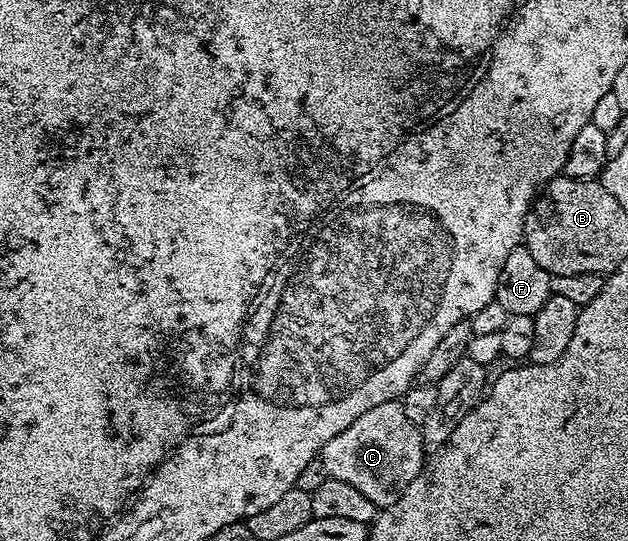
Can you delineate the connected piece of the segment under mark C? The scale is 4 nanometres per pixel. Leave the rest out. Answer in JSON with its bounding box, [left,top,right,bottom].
[321,401,425,508]

